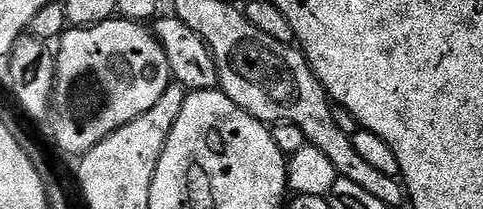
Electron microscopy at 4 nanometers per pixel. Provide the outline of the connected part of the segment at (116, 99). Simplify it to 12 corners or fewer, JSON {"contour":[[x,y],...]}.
{"contour":[[135,21],[70,28],[51,118],[89,153],[159,103],[163,47]]}

